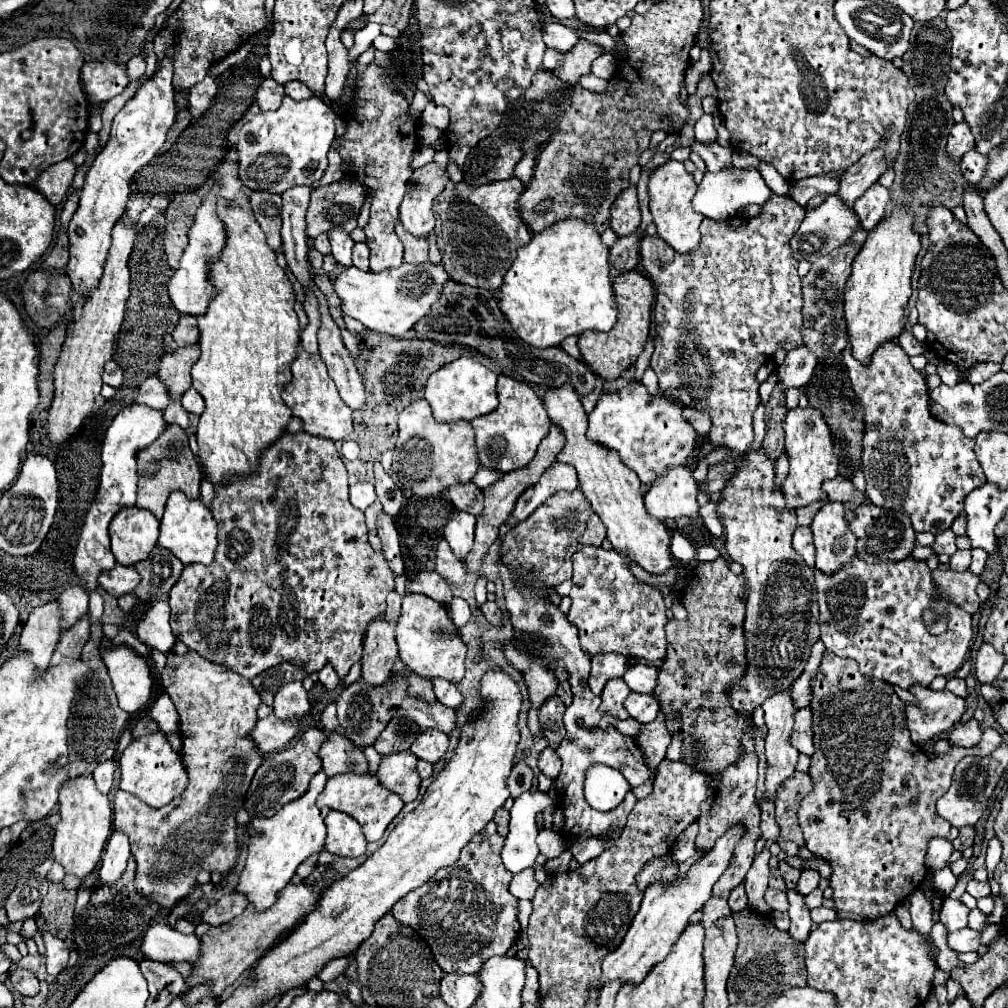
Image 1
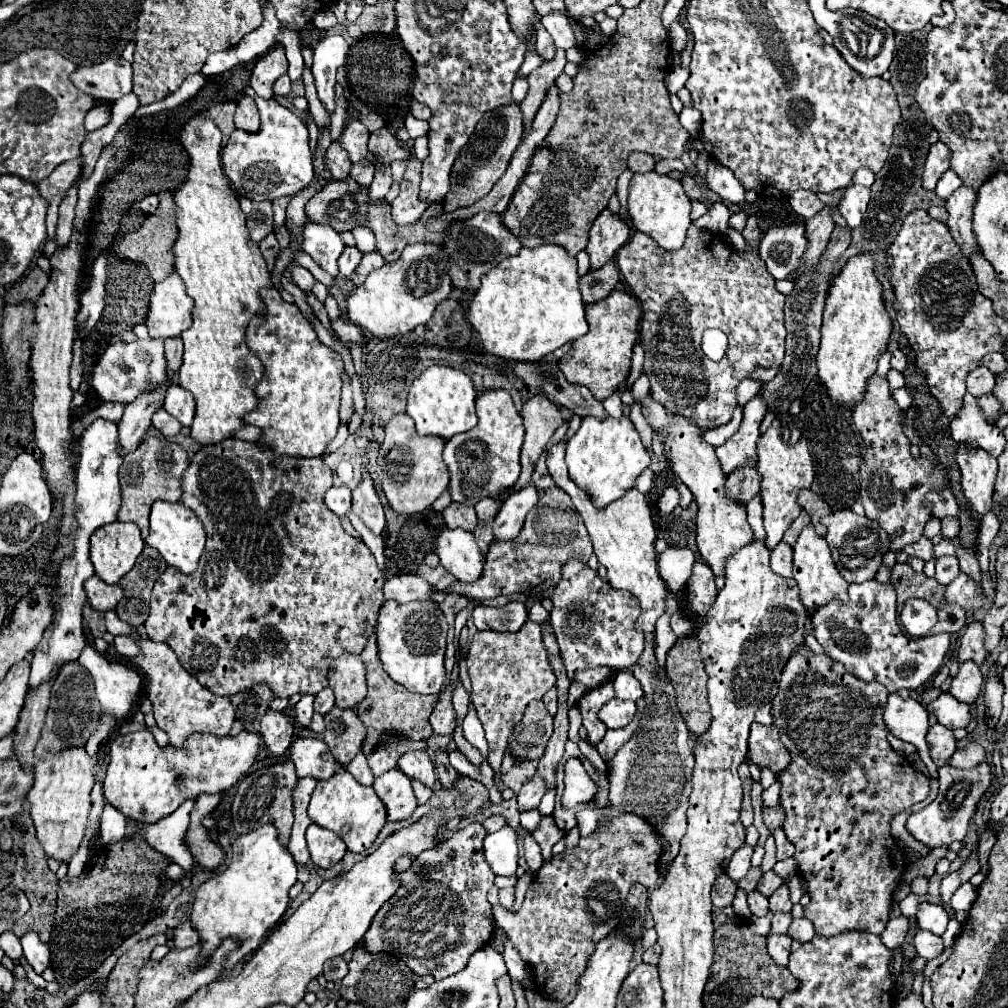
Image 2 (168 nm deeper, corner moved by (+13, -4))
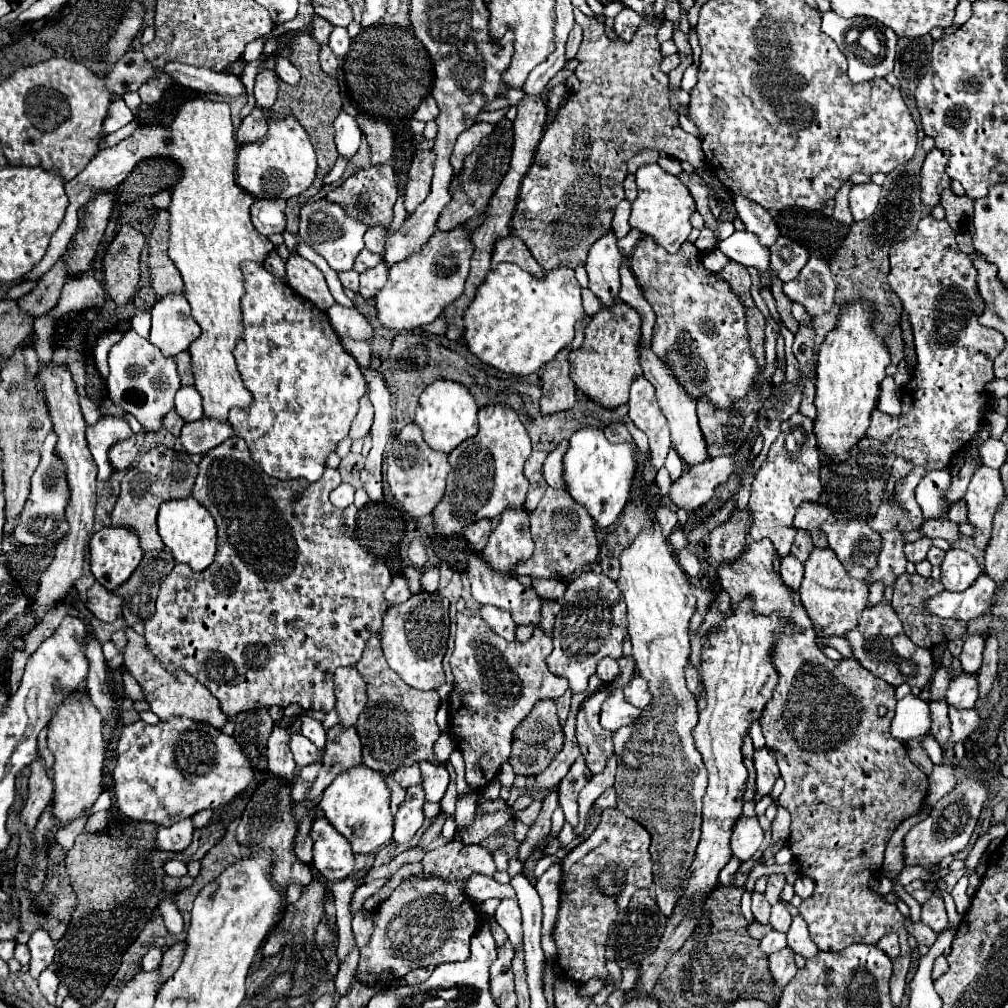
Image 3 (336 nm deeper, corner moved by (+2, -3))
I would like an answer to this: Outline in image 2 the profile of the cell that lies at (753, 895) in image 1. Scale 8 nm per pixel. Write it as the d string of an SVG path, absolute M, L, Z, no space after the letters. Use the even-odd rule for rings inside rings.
M743 846L735 852L735 856L731 858L731 864L727 868L727 876L737 884L743 876L747 876L749 868L751 868L751 856L753 856L753 848L751 846Z

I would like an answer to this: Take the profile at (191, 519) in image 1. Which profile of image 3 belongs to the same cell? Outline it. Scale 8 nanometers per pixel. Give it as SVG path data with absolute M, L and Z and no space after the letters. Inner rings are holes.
M194 497L166 501L158 511L158 533L178 563L186 563L192 571L204 571L216 553L216 523L208 509Z

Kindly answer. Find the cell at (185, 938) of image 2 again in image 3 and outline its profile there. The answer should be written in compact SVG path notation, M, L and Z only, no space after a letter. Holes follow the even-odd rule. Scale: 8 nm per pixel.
M176 943L174 947L170 947L170 949L164 951L162 963L158 967L158 973L160 973L160 981L162 983L178 969L178 965L182 963L182 957L184 957L184 943Z

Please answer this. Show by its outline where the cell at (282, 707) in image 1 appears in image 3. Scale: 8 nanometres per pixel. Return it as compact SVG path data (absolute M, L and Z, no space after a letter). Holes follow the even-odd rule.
M274 727L266 747L270 773L276 777L282 777L284 781L292 781L296 773L296 763L292 759L288 743L290 743L290 733L282 727Z

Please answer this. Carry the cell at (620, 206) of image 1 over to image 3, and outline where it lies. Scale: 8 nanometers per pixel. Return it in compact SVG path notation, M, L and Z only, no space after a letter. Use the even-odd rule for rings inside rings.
M610 231L606 237L600 237L588 253L586 259L586 273L590 279L588 289L602 301L604 307L612 307L618 301L620 291L620 269L622 253L618 251L616 237Z

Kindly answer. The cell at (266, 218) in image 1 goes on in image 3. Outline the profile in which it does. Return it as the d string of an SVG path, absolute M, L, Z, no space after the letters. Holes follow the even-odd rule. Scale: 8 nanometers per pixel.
M258 199L252 205L252 223L262 235L272 235L272 233L282 233L286 227L286 217L284 217L284 199Z

